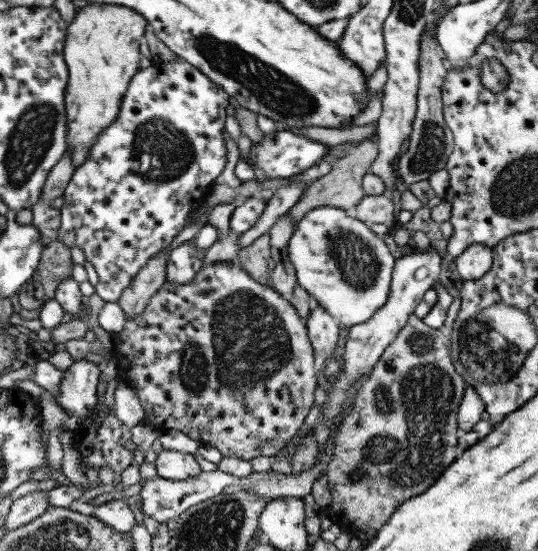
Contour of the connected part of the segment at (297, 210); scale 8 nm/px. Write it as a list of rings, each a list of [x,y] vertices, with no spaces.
[[[369,139],[362,141],[359,146],[352,151],[349,156],[342,158],[333,172],[314,182],[307,188],[304,196],[297,206],[291,209],[291,218],[295,220],[295,224],[299,224],[311,210],[315,208],[321,208],[325,206],[333,206],[337,208],[343,208],[348,211],[352,211],[359,205],[368,195],[367,190],[364,187],[365,176],[372,171],[374,162],[380,155],[380,141],[373,142]]]

